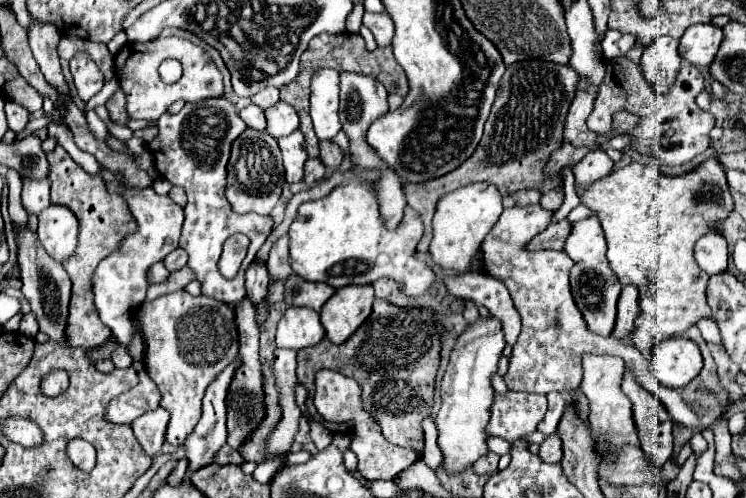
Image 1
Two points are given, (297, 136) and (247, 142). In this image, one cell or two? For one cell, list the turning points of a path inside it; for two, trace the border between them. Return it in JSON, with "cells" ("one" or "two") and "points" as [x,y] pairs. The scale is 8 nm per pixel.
{"cells":"two","points":[[277,139],[279,148],[282,152],[282,161],[283,166],[285,167],[286,181]]}

